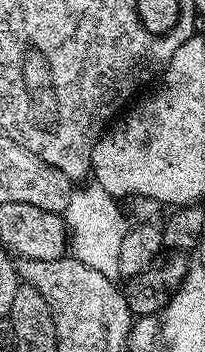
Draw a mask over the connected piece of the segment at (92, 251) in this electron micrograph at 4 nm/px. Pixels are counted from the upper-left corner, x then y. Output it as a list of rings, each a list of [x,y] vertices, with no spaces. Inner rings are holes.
[[[85,181],[74,186],[71,201],[67,201],[67,209],[63,212],[65,225],[69,229],[68,250],[72,258],[83,261],[83,265],[115,269],[119,265],[121,236],[128,233],[131,223],[121,219],[122,204],[115,201],[107,189],[88,183]]]

